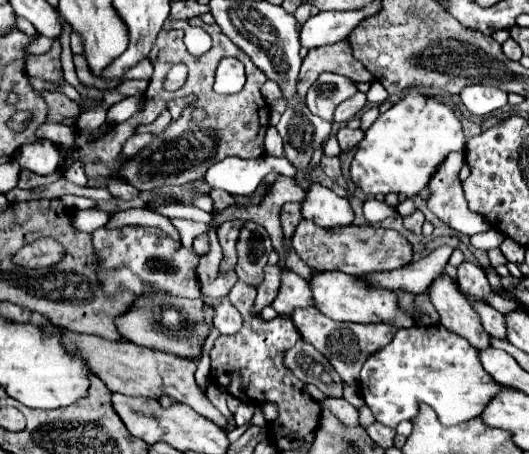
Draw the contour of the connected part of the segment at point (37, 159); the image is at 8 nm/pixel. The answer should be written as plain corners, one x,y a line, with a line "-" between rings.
36,139
34,143
26,143
16,153
20,167
30,169
38,175
52,175
60,167
60,151
48,139

